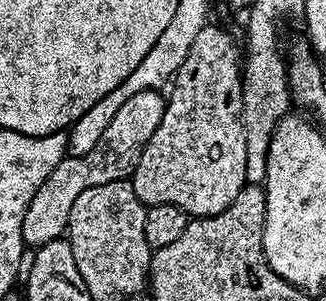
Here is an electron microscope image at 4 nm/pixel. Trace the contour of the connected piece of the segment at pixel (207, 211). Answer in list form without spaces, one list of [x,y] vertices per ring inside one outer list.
[[[214,25],[203,27],[170,87],[171,95],[169,91],[166,96],[165,117],[161,117],[157,133],[149,137],[135,170],[129,176],[129,182],[145,205],[177,205],[188,216],[210,217],[228,207],[247,183],[241,51],[235,48],[230,33]]]

